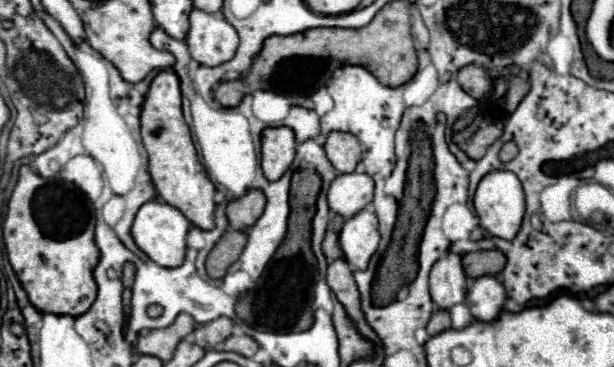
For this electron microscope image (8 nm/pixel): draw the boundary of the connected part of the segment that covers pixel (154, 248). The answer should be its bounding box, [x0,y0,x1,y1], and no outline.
[132,200,190,268]

